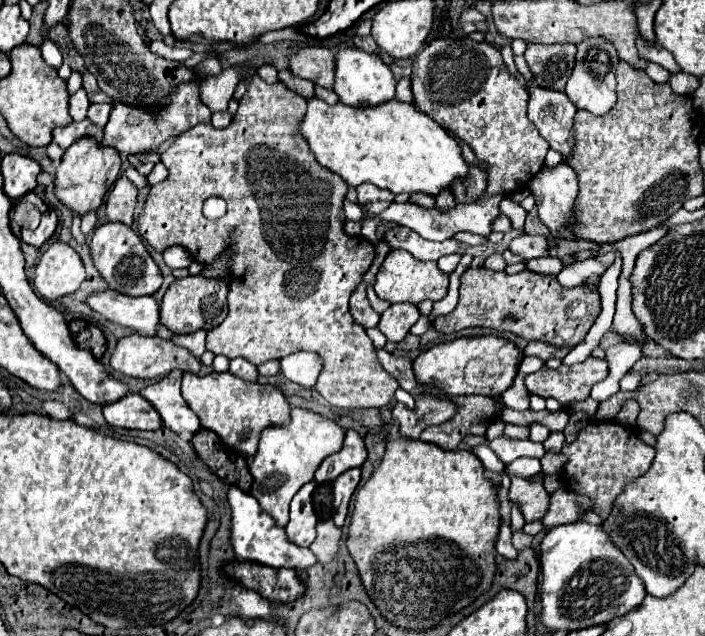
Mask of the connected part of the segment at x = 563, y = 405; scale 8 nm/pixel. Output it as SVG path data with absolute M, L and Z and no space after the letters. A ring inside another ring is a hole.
M588 357L576 365L560 365L558 369L542 367L536 373L526 375L524 385L530 395L542 399L554 397L560 403L560 409L566 411L572 401L584 401L590 397L594 383L602 381L608 375L606 359Z

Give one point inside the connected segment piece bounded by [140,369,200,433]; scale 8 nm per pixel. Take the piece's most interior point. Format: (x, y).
(165, 395)

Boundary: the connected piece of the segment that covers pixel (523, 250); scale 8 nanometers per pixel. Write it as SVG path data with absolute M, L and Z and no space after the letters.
M522 235L510 241L510 251L522 255L524 259L546 257L548 255L548 239L544 235Z

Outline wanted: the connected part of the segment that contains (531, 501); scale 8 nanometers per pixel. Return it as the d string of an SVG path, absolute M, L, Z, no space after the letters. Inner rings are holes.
M512 477L508 499L518 505L520 513L528 523L540 521L550 505L550 493L544 489L540 479Z

